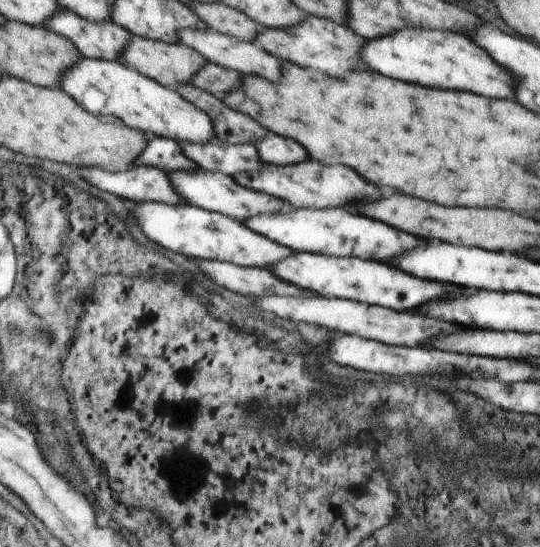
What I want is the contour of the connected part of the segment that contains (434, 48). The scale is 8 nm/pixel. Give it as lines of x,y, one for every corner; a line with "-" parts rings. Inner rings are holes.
405,27
391,35
368,39
359,57
369,69
383,71
383,75
391,75
395,79
419,83
425,87
471,91
497,99
513,95
511,77
507,71
503,71
481,47
473,45
463,34
447,30

